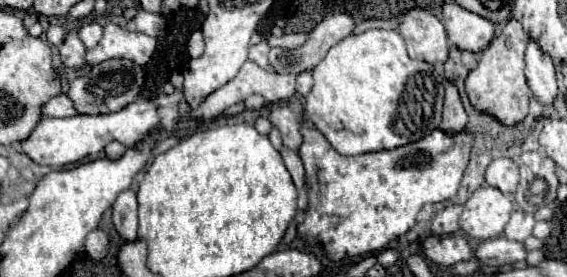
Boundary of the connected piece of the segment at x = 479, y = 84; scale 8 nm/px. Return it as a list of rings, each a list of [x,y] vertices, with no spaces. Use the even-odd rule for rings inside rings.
[[[510,19],[500,31],[500,35],[482,53],[476,69],[470,71],[466,77],[466,93],[472,107],[476,107],[480,113],[486,113],[498,119],[502,125],[508,125],[508,127],[520,123],[528,113],[530,89],[524,77],[526,45],[528,45],[528,35],[524,33],[522,25],[516,19]]]

